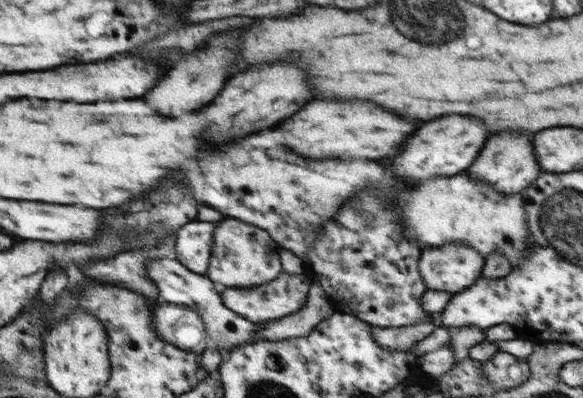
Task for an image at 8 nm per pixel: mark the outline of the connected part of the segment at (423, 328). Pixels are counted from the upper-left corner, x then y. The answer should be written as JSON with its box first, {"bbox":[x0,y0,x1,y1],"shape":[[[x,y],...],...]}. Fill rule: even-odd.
{"bbox":[371,321,435,351],"shape":[[[428,321],[387,328],[371,326],[371,337],[381,349],[401,351],[409,349],[414,343],[431,334],[434,329],[435,326]]]}

